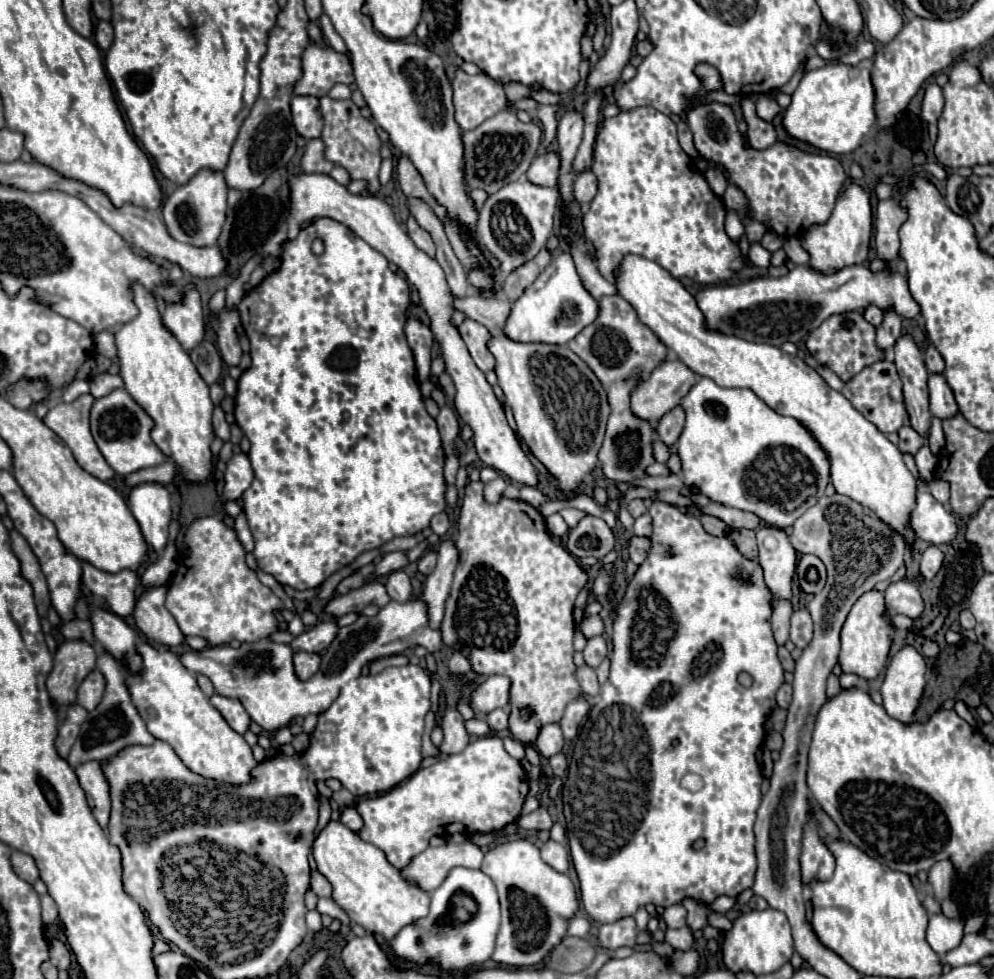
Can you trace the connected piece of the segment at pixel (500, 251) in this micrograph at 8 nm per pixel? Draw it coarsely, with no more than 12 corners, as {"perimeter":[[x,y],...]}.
{"perimeter":[[558,188],[488,196],[478,236],[510,274],[546,244]]}

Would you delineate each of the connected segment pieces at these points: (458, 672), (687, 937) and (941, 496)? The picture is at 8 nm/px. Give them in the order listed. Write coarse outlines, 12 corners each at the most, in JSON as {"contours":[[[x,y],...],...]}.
{"contours":[[[452,652],[448,662],[452,676],[464,676],[472,670],[460,652]],[[688,926],[666,930],[674,950],[690,950],[694,936]],[[944,480],[930,482],[930,494],[946,504],[950,484]]]}

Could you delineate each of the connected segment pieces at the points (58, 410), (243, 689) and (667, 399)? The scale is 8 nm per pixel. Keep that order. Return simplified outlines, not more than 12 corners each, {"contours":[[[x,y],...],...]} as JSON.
{"contours":[[[90,394],[60,402],[42,418],[76,462],[108,482],[114,470],[88,426]],[[426,602],[340,628],[316,676],[268,638],[180,654],[262,728],[322,714],[376,658],[442,648]],[[666,360],[632,392],[630,410],[656,424],[680,404],[694,372]]]}

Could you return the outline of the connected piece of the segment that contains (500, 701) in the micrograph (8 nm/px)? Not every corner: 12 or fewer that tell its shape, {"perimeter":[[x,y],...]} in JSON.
{"perimeter":[[490,676],[470,692],[474,718],[510,702],[510,680]]}

